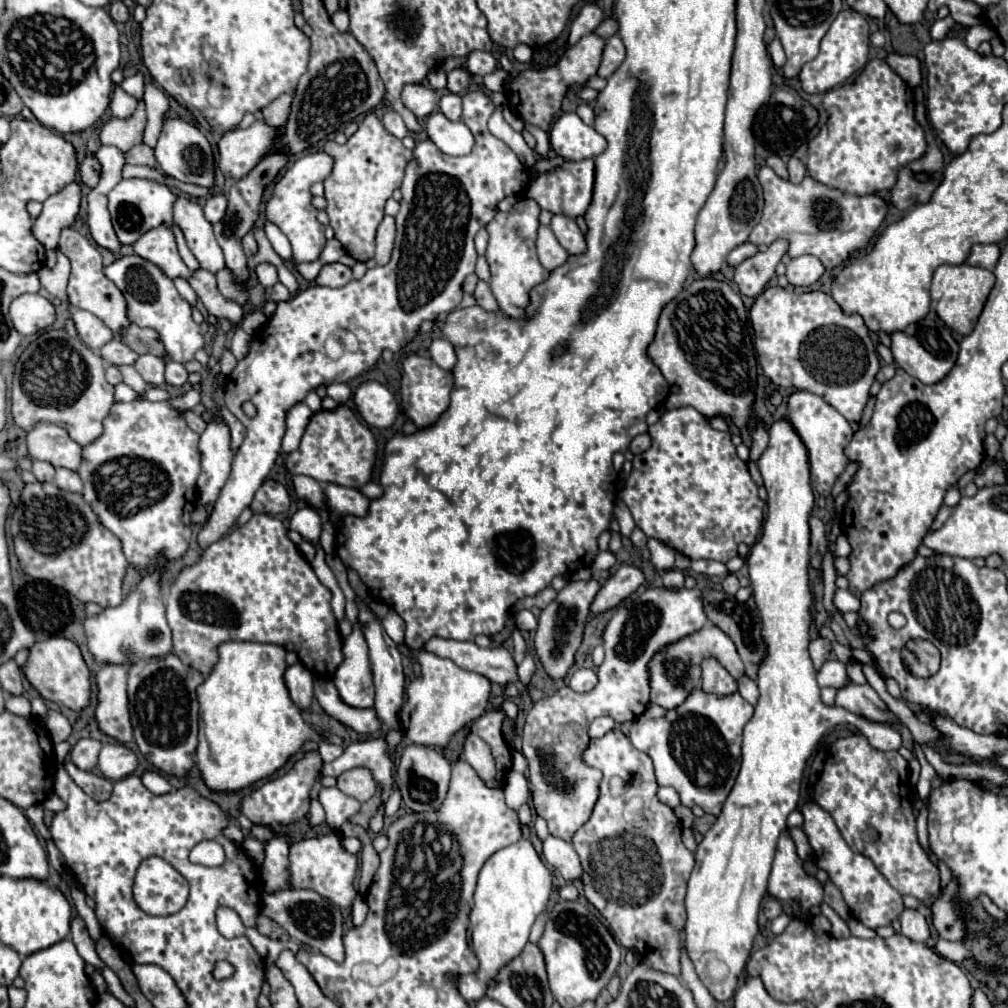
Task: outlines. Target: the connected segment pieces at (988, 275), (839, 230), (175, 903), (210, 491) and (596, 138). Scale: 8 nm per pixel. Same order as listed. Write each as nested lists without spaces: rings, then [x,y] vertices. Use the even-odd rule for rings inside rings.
[[[958,264],[958,266],[940,266],[934,272],[932,280],[932,308],[940,316],[940,320],[958,334],[970,334],[984,304],[994,286],[994,274],[980,266]]]
[[[770,166],[758,170],[758,180],[764,188],[764,214],[760,224],[752,230],[750,242],[772,244],[776,238],[788,240],[788,254],[792,258],[802,254],[816,256],[826,268],[840,266],[856,248],[864,248],[874,232],[880,228],[888,206],[880,196],[852,196],[836,188],[828,188],[810,176],[800,184],[780,178]]]
[[[152,856],[136,872],[134,900],[146,914],[176,914],[188,900],[188,882],[168,862]]]
[[[220,416],[208,420],[208,428],[200,436],[200,454],[202,454],[202,474],[198,478],[200,504],[212,504],[218,498],[218,492],[230,476],[230,462],[234,452],[230,448],[230,430]]]
[[[576,112],[560,114],[550,132],[552,150],[564,160],[596,158],[606,150],[606,138],[600,136],[592,126],[586,126]]]

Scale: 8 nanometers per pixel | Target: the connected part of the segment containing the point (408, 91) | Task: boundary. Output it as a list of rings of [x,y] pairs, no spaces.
[[[408,84],[402,90],[402,102],[408,110],[414,112],[418,120],[428,118],[438,104],[436,92],[432,88],[426,88],[424,84]]]

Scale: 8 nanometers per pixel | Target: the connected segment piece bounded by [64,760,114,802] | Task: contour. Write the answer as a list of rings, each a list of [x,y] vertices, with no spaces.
[[[66,760],[64,766],[66,766],[68,774],[74,778],[74,782],[76,782],[76,784],[78,784],[78,786],[80,786],[92,800],[104,802],[104,800],[110,798],[114,784],[112,784],[108,778],[96,776],[96,774],[92,774],[92,772],[84,772],[84,770],[76,768],[70,760]]]

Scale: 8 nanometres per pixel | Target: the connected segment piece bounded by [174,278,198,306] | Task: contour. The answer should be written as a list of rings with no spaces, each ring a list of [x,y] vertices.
[[[176,278],[176,280],[174,280],[174,284],[176,284],[176,288],[178,288],[180,296],[182,296],[184,300],[188,300],[188,302],[194,306],[194,304],[196,304],[196,300],[198,300],[198,296],[196,296],[196,292],[192,290],[192,286],[190,286],[186,280],[182,280],[182,278]]]

